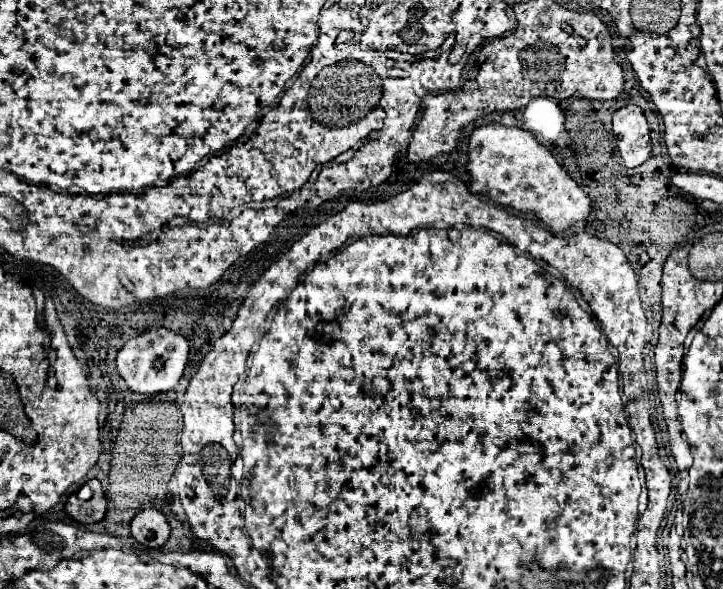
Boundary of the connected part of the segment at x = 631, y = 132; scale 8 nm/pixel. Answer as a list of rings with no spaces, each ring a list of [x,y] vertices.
[[[629,104],[613,114],[613,132],[617,138],[619,152],[627,168],[643,164],[651,156],[649,126],[639,106]]]

